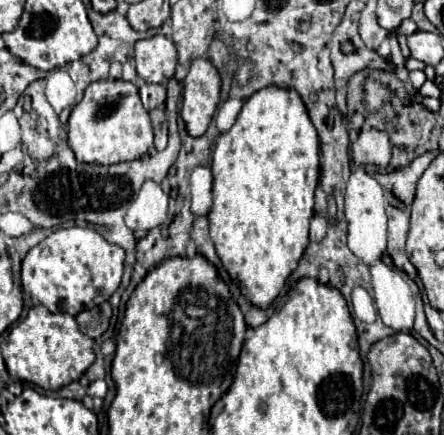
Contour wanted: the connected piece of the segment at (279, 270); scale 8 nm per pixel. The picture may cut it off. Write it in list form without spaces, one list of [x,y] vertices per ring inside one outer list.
[[[268,85],[260,91],[256,91],[254,95],[250,95],[246,101],[244,101],[244,107],[242,111],[238,113],[236,117],[236,123],[226,131],[226,133],[220,133],[218,139],[216,139],[216,149],[214,149],[214,155],[212,155],[212,173],[214,173],[214,189],[212,189],[212,199],[214,199],[214,205],[208,213],[208,221],[210,221],[210,237],[216,245],[216,251],[222,259],[222,265],[224,269],[228,271],[228,275],[240,285],[242,289],[242,295],[252,301],[256,307],[268,307],[280,293],[280,289],[284,287],[288,275],[296,269],[298,265],[298,259],[302,257],[306,245],[308,245],[308,223],[310,223],[310,217],[314,215],[314,189],[316,189],[316,183],[318,183],[318,173],[320,173],[320,139],[318,139],[318,133],[316,133],[316,127],[308,115],[308,109],[302,101],[302,97],[298,95],[296,89],[292,87],[278,87],[278,85]]]

